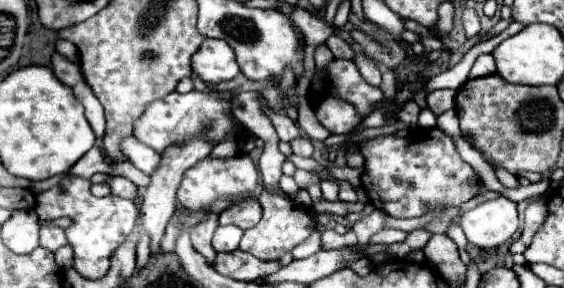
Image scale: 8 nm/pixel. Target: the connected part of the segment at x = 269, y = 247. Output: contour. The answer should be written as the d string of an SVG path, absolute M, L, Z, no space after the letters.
M261 194L259 204L263 206L263 218L255 228L243 232L239 248L261 258L261 260L281 258L285 252L291 252L297 244L301 244L315 230L315 222L313 222L311 214L307 214L307 210L303 210L303 208L297 208L289 200L275 198L275 196L269 196L269 194Z

